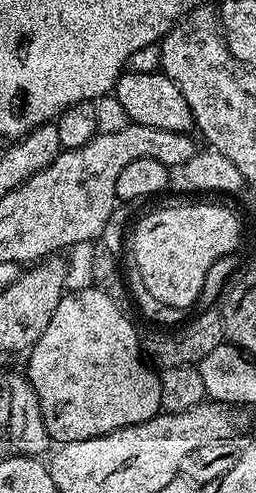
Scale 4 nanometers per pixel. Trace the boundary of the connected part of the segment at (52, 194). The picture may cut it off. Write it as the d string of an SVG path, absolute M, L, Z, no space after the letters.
M131 122L118 127L114 134L96 134L93 137L93 140L88 140L69 152L68 149L61 151L50 166L38 171L16 188L20 192L32 192L32 256L36 262L53 254L63 253L63 248L84 244L87 240L96 242L104 236L104 227L112 220L118 174L122 174L123 168L130 166L130 162L138 158L154 158L154 162L162 162L162 166L171 170L174 166L182 166L182 162L190 162L190 158L194 158L198 151L198 145L191 140L188 132L158 130L157 127Z

